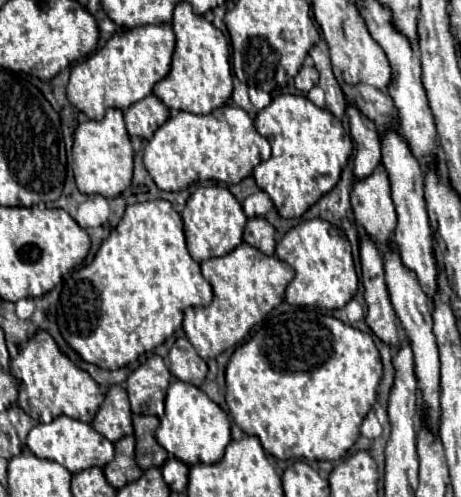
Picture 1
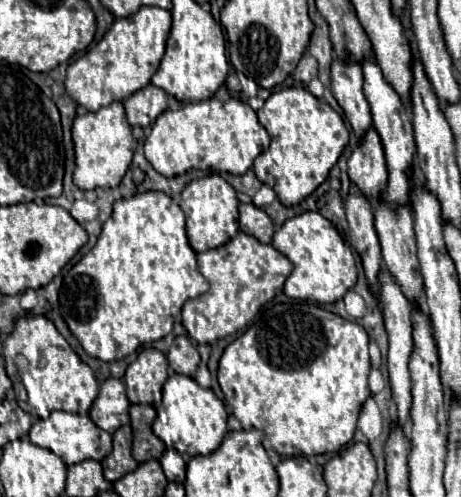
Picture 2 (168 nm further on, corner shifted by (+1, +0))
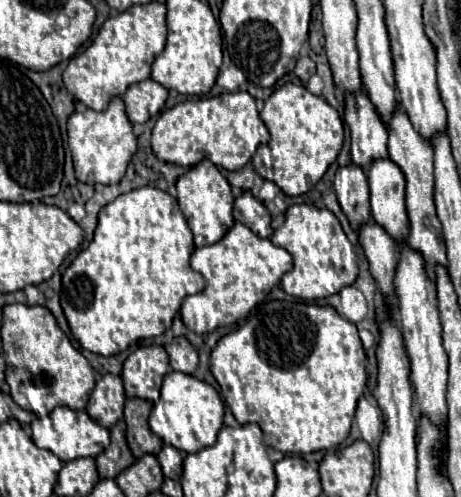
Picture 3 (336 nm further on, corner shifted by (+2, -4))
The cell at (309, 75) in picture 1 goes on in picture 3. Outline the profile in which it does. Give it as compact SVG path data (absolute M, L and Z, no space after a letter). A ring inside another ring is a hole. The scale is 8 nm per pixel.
M300 56L298 62L296 62L296 70L294 72L302 82L308 82L308 78L316 72L316 64L310 60L310 56Z

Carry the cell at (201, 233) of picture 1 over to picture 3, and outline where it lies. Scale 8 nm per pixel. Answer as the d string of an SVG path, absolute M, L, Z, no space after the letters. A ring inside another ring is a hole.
M204 158L196 166L192 166L184 176L180 176L176 182L176 190L178 190L178 196L176 196L178 206L188 220L188 226L194 234L194 244L198 248L204 244L212 244L212 240L220 240L220 236L224 236L224 232L232 228L234 196L230 192L228 180L220 174L220 170L210 160Z

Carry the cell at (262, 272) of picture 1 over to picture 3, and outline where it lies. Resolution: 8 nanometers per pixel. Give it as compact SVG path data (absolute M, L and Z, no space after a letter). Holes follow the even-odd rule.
M236 222L216 244L196 248L190 256L190 266L204 276L206 288L200 294L184 298L180 316L196 334L208 334L218 326L230 326L246 318L248 312L266 298L272 286L292 270L292 256L288 250L274 246L268 238L260 238Z

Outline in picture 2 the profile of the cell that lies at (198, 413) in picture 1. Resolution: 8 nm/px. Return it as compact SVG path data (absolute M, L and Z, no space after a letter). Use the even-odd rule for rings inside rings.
M171 374L163 386L163 406L155 418L153 432L167 448L173 448L183 456L207 456L221 446L221 440L227 434L227 412L213 390L201 388L189 376Z

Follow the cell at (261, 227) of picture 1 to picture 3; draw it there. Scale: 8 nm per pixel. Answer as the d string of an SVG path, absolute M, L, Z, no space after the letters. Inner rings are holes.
M244 192L242 196L236 198L234 220L248 224L248 228L252 228L252 232L256 232L258 236L264 236L264 238L270 238L270 234L274 232L270 226L270 212L266 210L264 202L260 202L258 198L252 196L252 192Z

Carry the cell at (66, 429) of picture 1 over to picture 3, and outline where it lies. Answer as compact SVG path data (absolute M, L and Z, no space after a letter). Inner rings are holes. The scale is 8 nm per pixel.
M58 406L46 418L36 418L30 424L30 428L31 438L34 440L34 444L38 448L50 450L62 462L68 462L68 460L74 460L74 458L82 458L82 456L96 458L110 444L110 434L108 434L106 428L102 428L100 424L96 424L86 414L86 410L72 410L68 406Z

